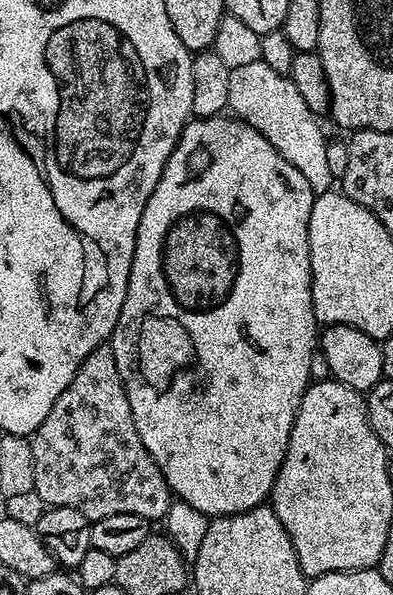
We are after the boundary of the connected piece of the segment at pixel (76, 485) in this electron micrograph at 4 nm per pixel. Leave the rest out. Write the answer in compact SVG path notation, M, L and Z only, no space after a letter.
M108 344L95 348L84 360L84 364L80 364L76 376L72 376L68 388L64 388L64 392L60 392L60 400L56 400L56 404L52 404L52 412L48 412L48 416L44 416L44 424L40 424L40 428L34 431L30 443L32 444L32 460L36 464L34 491L40 496L40 500L46 502L47 507L76 508L76 512L83 514L90 522L104 520L104 516L116 516L120 512L132 512L132 516L140 516L147 520L155 520L154 518L158 518L158 520L165 519L172 501L170 485L164 480L156 460L152 460L148 448L144 448L144 440L140 440L140 432L136 432L136 420L132 420L132 408L128 404L126 389L120 380L120 372L116 368L116 356Z

